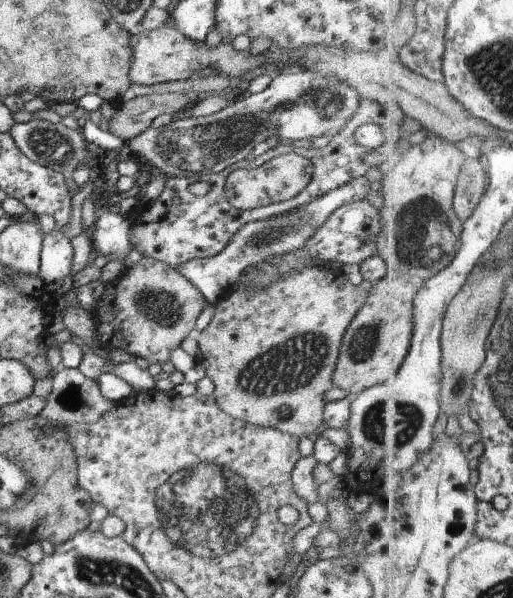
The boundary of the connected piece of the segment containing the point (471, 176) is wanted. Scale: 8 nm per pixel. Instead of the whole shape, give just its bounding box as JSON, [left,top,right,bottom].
[453,157,490,221]

